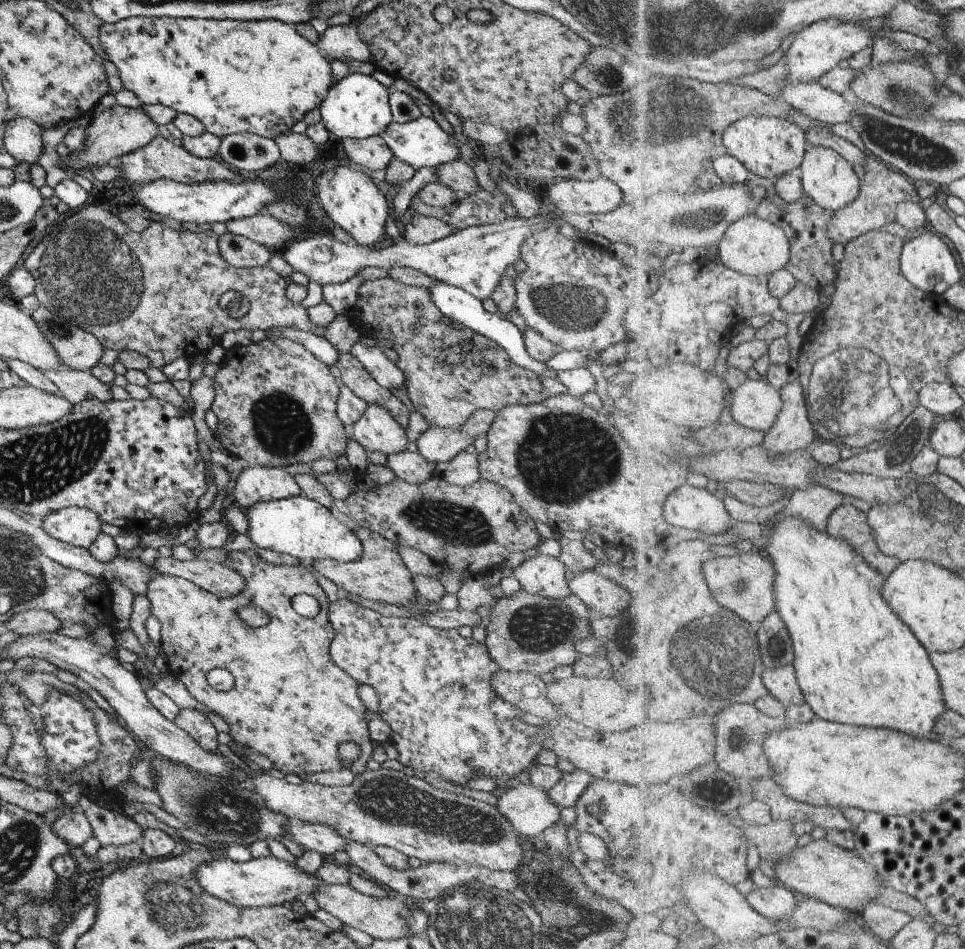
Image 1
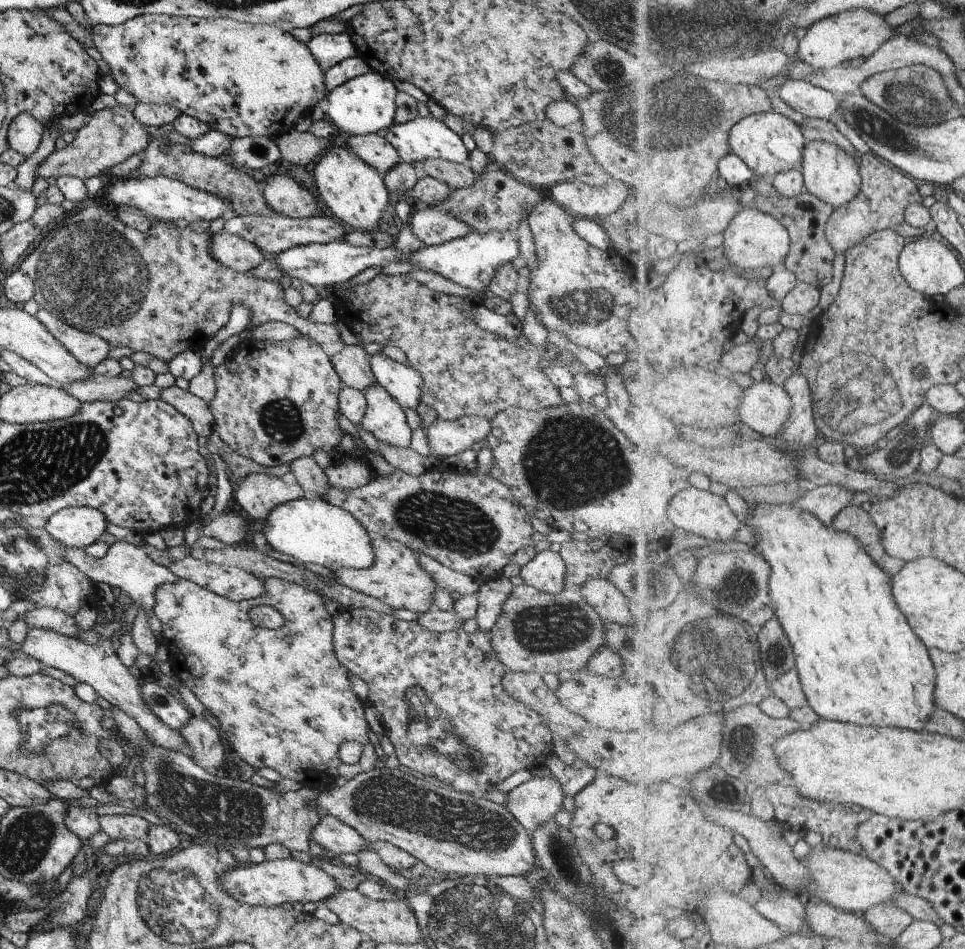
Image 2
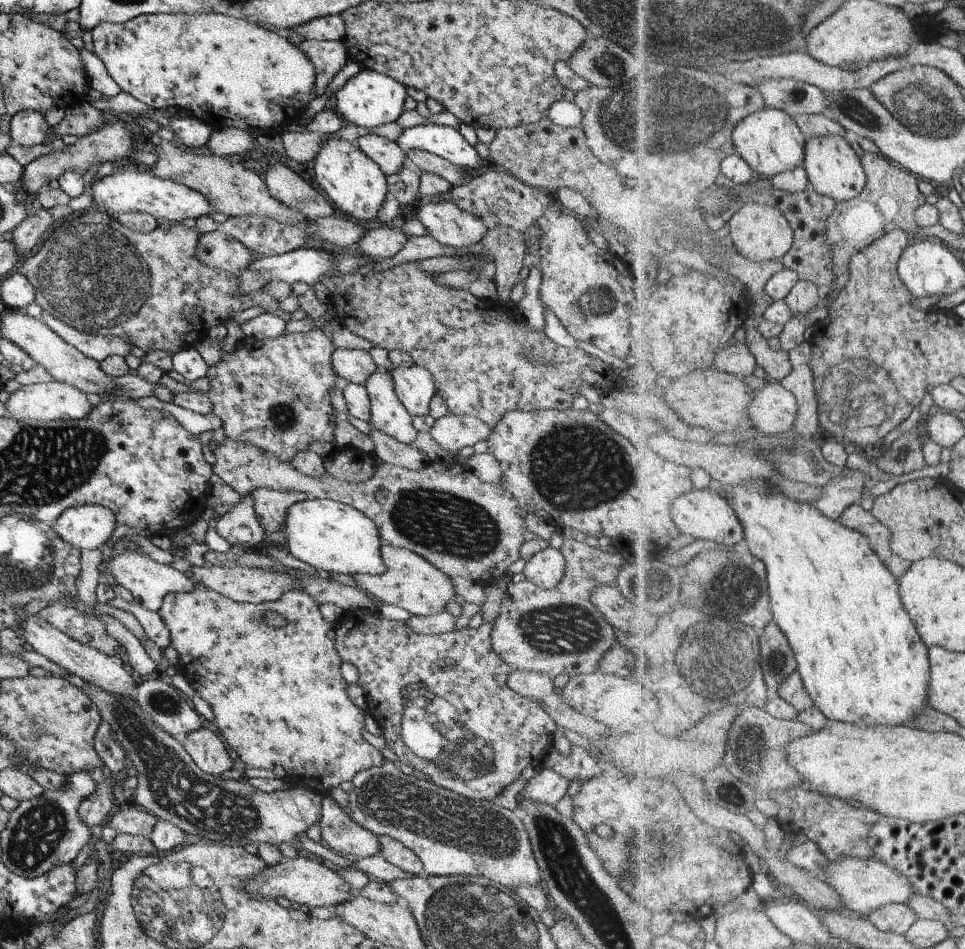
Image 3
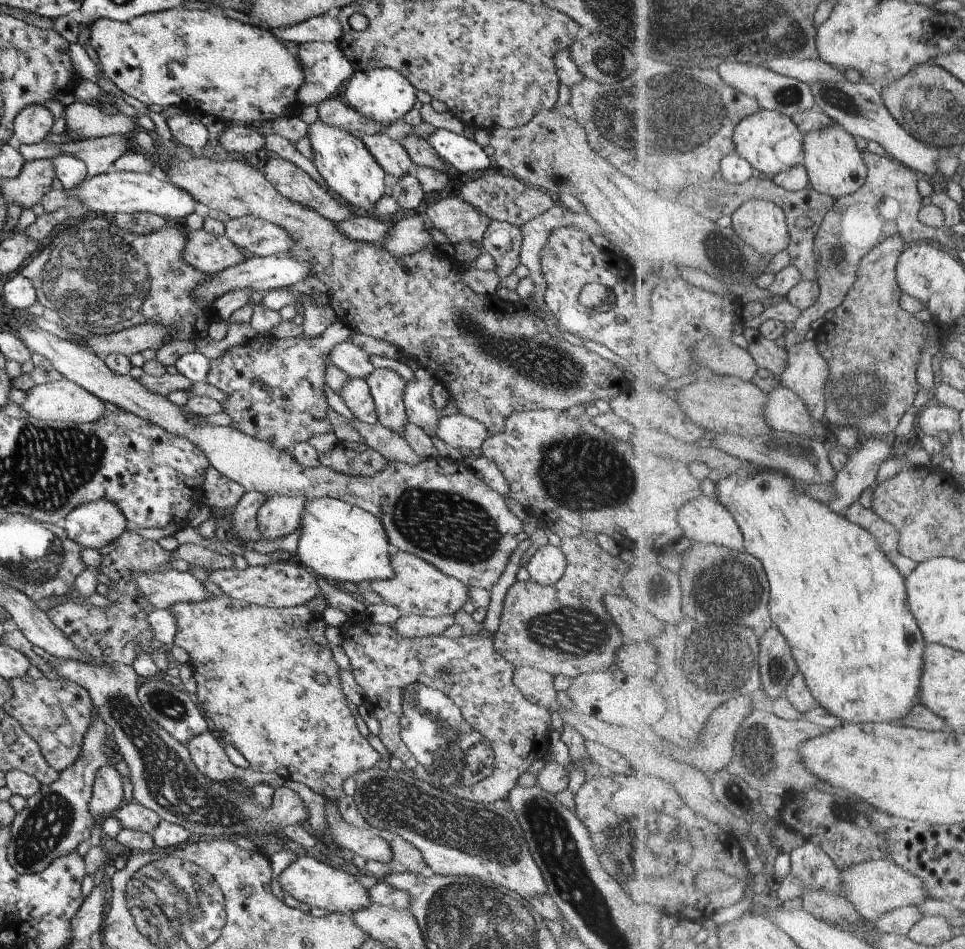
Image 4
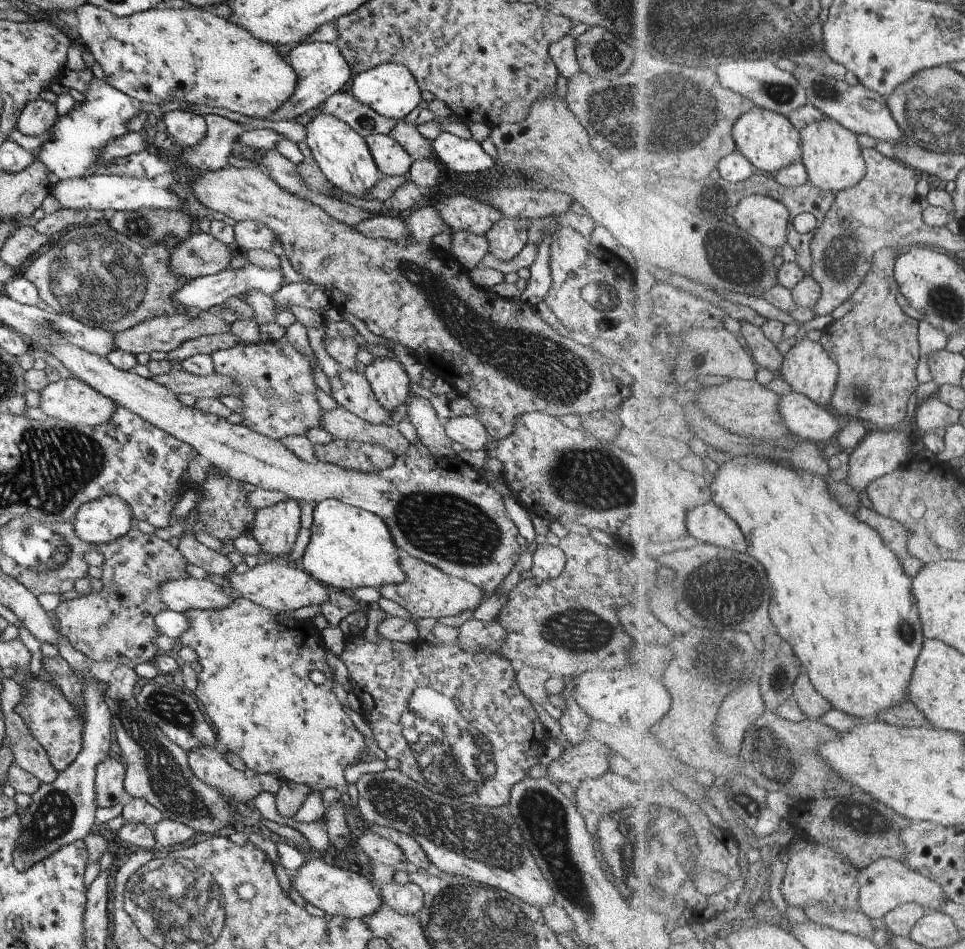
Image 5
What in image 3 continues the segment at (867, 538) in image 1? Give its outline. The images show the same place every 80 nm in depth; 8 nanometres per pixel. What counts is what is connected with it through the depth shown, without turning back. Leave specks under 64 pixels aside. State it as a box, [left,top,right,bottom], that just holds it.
[840,504,912,578]

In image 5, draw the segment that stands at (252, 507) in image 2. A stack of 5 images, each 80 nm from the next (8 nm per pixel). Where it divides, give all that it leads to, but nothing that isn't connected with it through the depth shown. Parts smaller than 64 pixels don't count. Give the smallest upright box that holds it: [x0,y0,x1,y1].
[250,499,299,563]

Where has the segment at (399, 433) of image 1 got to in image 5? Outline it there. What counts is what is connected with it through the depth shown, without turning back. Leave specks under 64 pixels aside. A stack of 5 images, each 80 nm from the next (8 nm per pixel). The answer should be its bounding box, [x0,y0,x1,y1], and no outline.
[360,357,409,411]

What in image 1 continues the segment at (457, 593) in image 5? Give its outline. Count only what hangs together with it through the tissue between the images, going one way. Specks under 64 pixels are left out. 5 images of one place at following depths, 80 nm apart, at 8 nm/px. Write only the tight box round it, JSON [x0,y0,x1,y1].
[313,529,420,605]

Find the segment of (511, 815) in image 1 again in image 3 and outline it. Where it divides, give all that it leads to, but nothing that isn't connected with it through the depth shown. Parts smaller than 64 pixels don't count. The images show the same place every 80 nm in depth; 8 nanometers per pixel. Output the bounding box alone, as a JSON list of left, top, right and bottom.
[519,769,566,805]

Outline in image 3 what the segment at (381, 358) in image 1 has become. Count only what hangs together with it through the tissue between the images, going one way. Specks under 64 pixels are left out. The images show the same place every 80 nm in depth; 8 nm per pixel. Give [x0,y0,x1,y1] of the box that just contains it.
[384,365,434,417]

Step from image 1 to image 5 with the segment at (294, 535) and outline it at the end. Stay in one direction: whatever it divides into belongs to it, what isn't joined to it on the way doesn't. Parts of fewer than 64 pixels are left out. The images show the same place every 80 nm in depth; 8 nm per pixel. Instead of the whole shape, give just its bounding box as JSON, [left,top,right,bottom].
[298,499,405,593]

